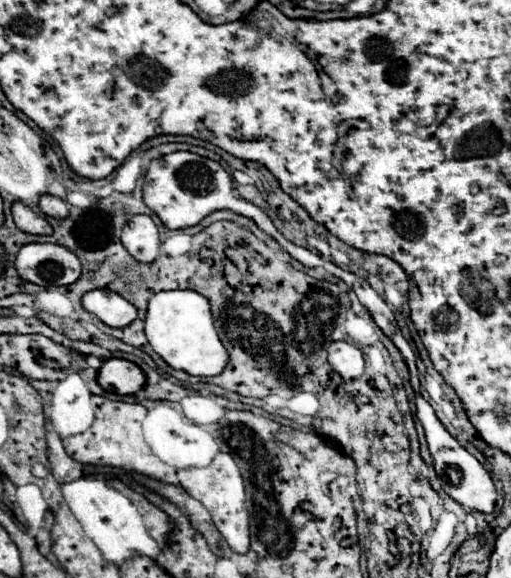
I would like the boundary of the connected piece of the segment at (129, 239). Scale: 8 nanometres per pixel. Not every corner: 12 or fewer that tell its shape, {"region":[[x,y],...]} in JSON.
{"region":[[134,215],[122,229],[122,245],[142,263],[154,263],[158,227]]}

